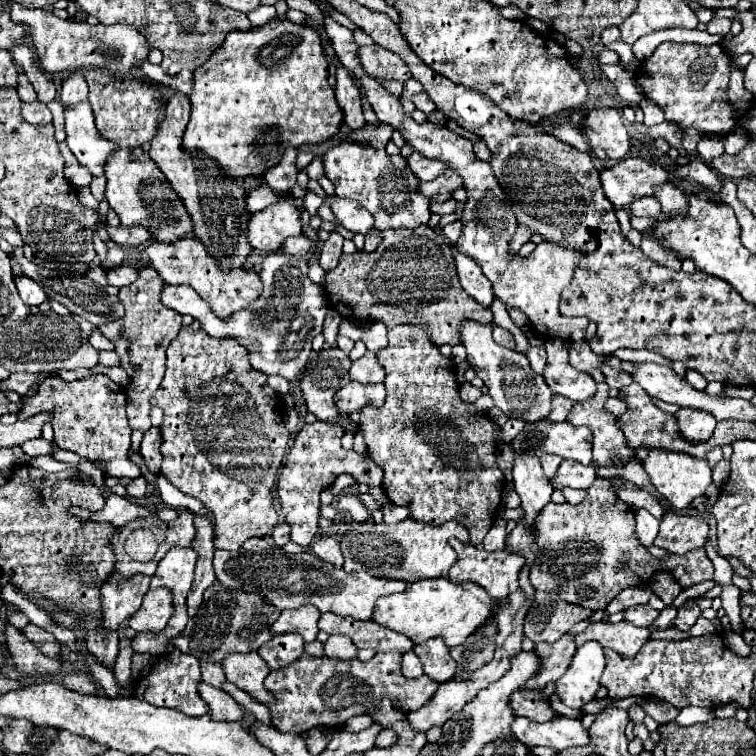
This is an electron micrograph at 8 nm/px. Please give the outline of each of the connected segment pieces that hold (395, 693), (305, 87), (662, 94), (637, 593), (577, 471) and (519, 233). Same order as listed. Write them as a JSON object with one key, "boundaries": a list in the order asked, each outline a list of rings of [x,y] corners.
{"boundaries":[[[[304,652],[296,662],[292,662],[290,666],[284,666],[282,670],[272,670],[266,678],[266,688],[272,690],[276,696],[276,704],[268,706],[274,728],[288,732],[288,734],[292,734],[292,732],[302,734],[314,726],[342,728],[346,724],[346,720],[350,720],[352,716],[358,716],[358,714],[370,716],[372,710],[378,706],[378,702],[386,696],[392,704],[396,704],[396,710],[402,714],[410,714],[414,710],[418,710],[418,706],[424,706],[434,696],[434,690],[438,690],[440,684],[428,676],[406,680],[406,676],[402,674],[400,658],[402,658],[402,652],[378,652],[372,660],[360,662],[360,660],[332,660],[326,656],[314,658]]],[[[276,18],[270,24],[248,32],[234,30],[196,72],[198,78],[194,78],[190,94],[192,118],[182,138],[182,150],[186,154],[200,152],[214,158],[214,162],[222,166],[222,172],[234,180],[266,174],[266,170],[282,160],[286,148],[324,142],[338,132],[342,122],[342,110],[328,84],[328,60],[322,52],[320,36],[308,24]]],[[[664,42],[660,44],[650,58],[646,58],[640,68],[636,70],[638,84],[642,86],[648,100],[656,102],[662,110],[666,120],[676,122],[680,128],[696,128],[702,134],[728,134],[736,126],[736,112],[730,106],[726,90],[730,78],[730,56],[720,44],[702,46],[702,44],[678,44],[678,42]]],[[[647,585],[627,588],[615,597],[605,610],[594,612],[594,616],[590,618],[590,622],[598,622],[598,620],[604,618],[604,615],[618,613],[626,607],[646,604],[648,603],[651,594],[652,590]]],[[[564,460],[556,472],[556,476],[552,478],[554,488],[560,486],[570,486],[570,488],[588,488],[596,478],[596,468],[594,464],[590,466],[582,466],[580,462],[574,460]]],[[[520,224],[520,226],[518,226],[518,230],[516,230],[516,234],[512,236],[510,250],[512,250],[512,252],[518,252],[518,250],[520,250],[520,246],[522,246],[522,244],[526,244],[526,242],[530,240],[530,236],[532,236],[532,230],[530,230],[528,226]]]]}

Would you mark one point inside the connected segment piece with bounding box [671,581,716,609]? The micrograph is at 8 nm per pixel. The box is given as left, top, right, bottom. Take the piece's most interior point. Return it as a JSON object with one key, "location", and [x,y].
{"location":[699,590]}

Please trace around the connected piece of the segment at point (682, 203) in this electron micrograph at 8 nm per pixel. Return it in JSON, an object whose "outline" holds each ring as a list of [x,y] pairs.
{"outline":[[[672,184],[656,187],[655,198],[661,203],[662,212],[671,216],[676,216],[677,214],[684,216],[688,211],[688,203],[683,190]]]}

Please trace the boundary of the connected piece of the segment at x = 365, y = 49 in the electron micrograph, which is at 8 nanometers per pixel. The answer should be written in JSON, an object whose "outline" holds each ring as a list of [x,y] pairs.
{"outline":[[[378,44],[360,46],[358,60],[362,62],[362,70],[366,70],[370,78],[378,78],[378,82],[386,80],[406,82],[406,78],[412,78],[408,66],[394,52],[384,50]]]}

